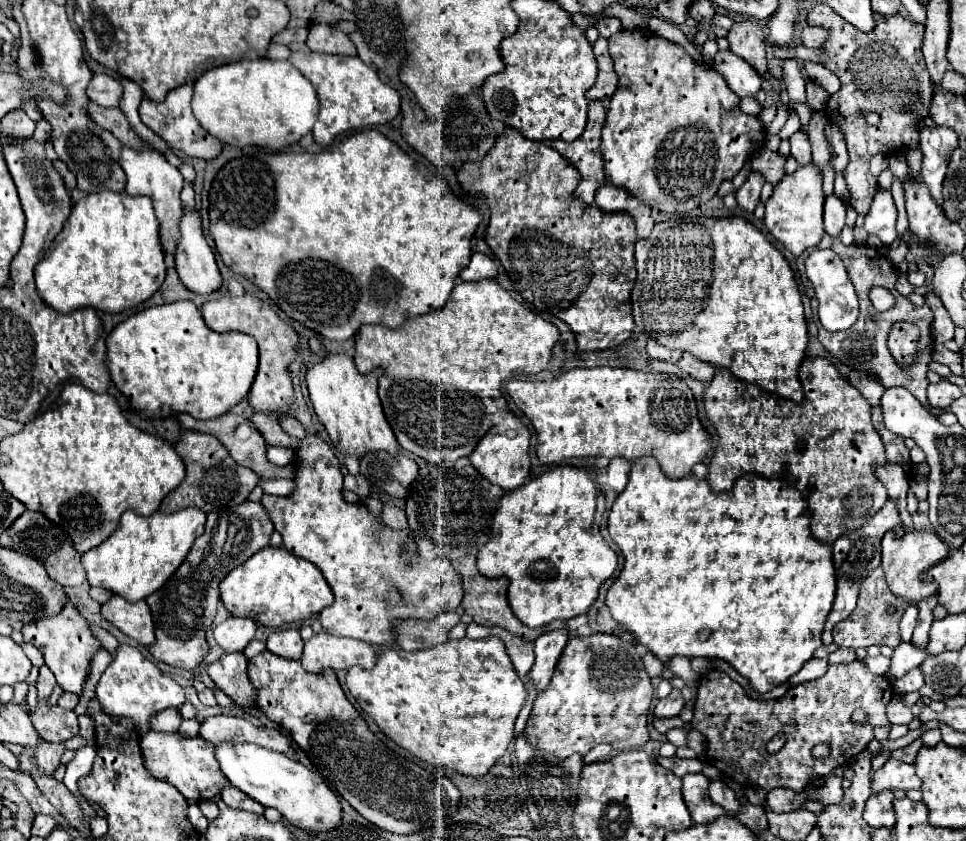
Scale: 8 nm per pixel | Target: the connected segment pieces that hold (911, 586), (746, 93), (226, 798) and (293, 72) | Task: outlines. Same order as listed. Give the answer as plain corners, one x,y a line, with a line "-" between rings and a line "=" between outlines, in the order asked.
889,531
881,541
881,567
885,573
885,581
899,599
905,599
911,603
917,603
937,593
937,585
925,583
921,579
921,573
933,567
935,563
941,563
947,555
949,555
949,549
945,541
933,531
909,531
903,537
895,537
895,533
=
717,51
711,65
739,97
755,97
761,89
761,77
757,77
757,71
753,71
743,59
737,59
731,51
=
231,785
225,787
225,791
221,791
221,799
225,805
233,807
233,809
243,809
243,811
251,811
251,813
257,813
257,815
263,815
265,807
261,807
261,803
249,799
243,791
237,791
233,789
=
243,59
219,65
195,81
193,115
199,125
221,143
233,147
259,145
283,149
313,129
319,99
313,85
289,61

